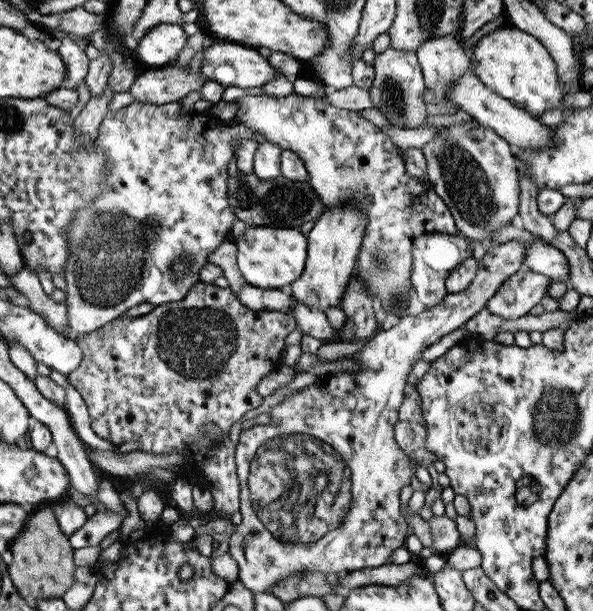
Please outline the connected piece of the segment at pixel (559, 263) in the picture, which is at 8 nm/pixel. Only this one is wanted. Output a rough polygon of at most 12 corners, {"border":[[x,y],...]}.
{"border":[[544,239],[528,244],[523,269],[568,282],[564,252]]}

